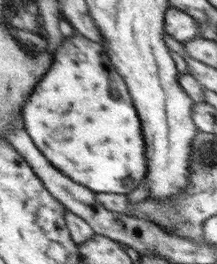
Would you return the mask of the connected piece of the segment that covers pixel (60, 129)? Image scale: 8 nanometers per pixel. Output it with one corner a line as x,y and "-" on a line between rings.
75,32
64,37
48,74
28,96
22,116
38,150
74,182
94,193
128,195
147,175
146,145
125,80
102,45

